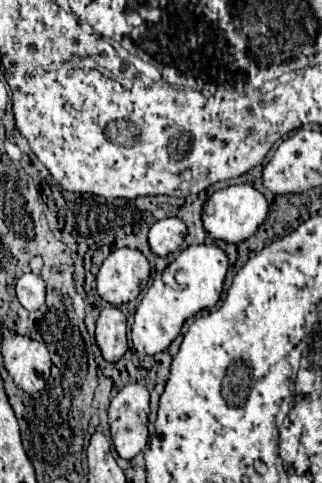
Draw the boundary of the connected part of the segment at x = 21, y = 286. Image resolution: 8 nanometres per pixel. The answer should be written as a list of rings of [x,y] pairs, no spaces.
[[[23,274],[17,280],[17,298],[27,310],[39,310],[45,304],[45,282],[39,274]]]

